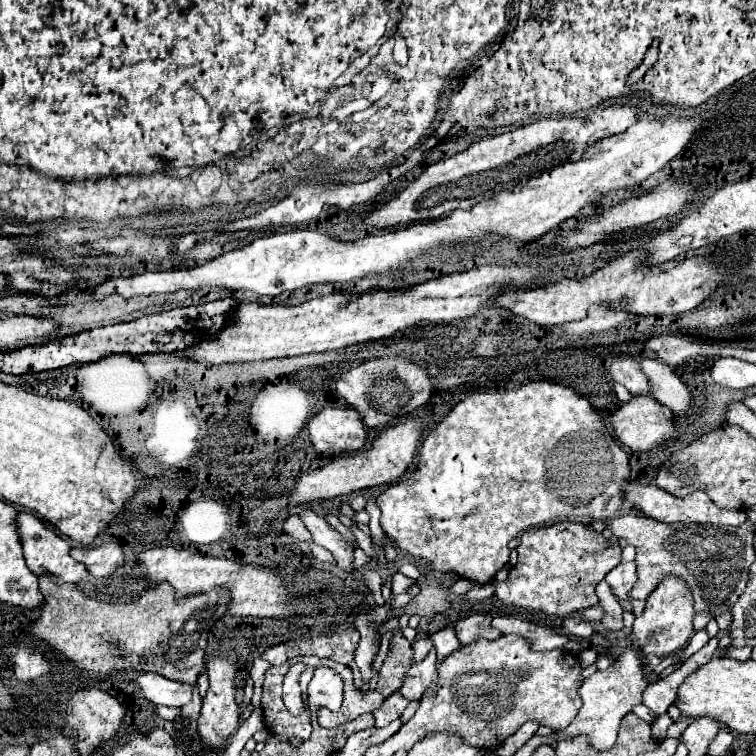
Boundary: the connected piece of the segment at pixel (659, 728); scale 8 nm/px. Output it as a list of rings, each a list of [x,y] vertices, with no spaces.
[[[660,715],[654,723],[652,723],[652,739],[654,741],[662,741],[666,737],[668,727],[672,725],[672,719],[668,715]]]

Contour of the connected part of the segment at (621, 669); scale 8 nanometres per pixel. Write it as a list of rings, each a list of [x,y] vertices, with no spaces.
[[[626,647],[616,663],[612,663],[606,671],[596,671],[594,675],[590,675],[588,679],[584,679],[582,687],[580,687],[580,697],[582,697],[582,709],[578,711],[576,719],[564,729],[560,731],[560,739],[564,737],[574,737],[574,735],[588,735],[590,743],[596,749],[610,749],[616,741],[616,733],[618,733],[618,725],[622,721],[622,717],[642,701],[642,691],[646,689],[646,677],[644,677],[644,669],[642,669],[642,661],[640,661],[642,653],[636,647]]]

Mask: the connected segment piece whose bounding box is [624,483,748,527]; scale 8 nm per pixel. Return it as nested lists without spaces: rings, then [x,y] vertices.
[[[624,483],[624,501],[634,507],[636,511],[640,511],[646,517],[652,517],[656,521],[664,521],[664,523],[674,523],[674,521],[682,521],[682,523],[714,523],[714,525],[730,525],[730,527],[738,527],[742,525],[748,515],[744,509],[722,509],[716,507],[712,503],[712,499],[708,499],[708,495],[704,495],[704,491],[696,491],[684,499],[678,499],[670,493],[666,493],[664,489],[656,487],[656,485],[638,485],[638,483]]]

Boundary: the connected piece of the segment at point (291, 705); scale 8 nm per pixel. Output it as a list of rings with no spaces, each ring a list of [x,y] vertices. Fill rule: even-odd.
[[[303,662],[294,663],[286,677],[284,677],[282,689],[284,699],[284,705],[286,709],[292,713],[292,715],[300,715],[304,711],[304,703],[302,703],[302,691],[300,691],[300,685],[298,685],[298,679],[300,679],[300,673],[306,669],[306,665]]]

